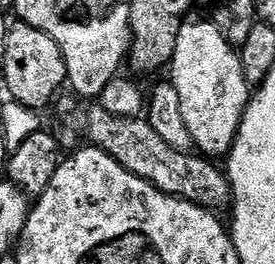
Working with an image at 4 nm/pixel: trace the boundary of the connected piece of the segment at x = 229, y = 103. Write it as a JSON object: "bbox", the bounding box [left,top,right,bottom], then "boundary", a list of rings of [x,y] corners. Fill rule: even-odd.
{"bbox":[169,21,249,160],"boundary":[[[184,21],[181,32],[177,32],[177,48],[169,67],[169,81],[177,88],[177,96],[181,96],[181,116],[185,116],[185,128],[189,128],[189,136],[193,136],[195,141],[194,149],[200,155],[219,160],[230,154],[235,138],[239,135],[239,126],[243,122],[244,112],[247,111],[249,87],[245,72],[241,72],[241,60],[236,47],[231,46],[225,36],[221,36],[212,22],[191,21]]]}

